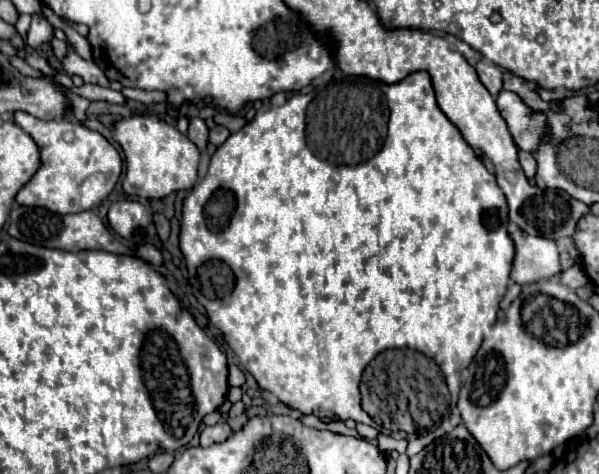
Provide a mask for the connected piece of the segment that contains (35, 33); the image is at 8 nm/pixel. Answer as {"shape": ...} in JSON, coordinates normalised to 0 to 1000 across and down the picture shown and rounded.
{"shape":[[[55,34],[42,80],[45,80],[48,101],[65,101],[72,93],[82,93],[88,80],[88,55],[72,34]]]}

